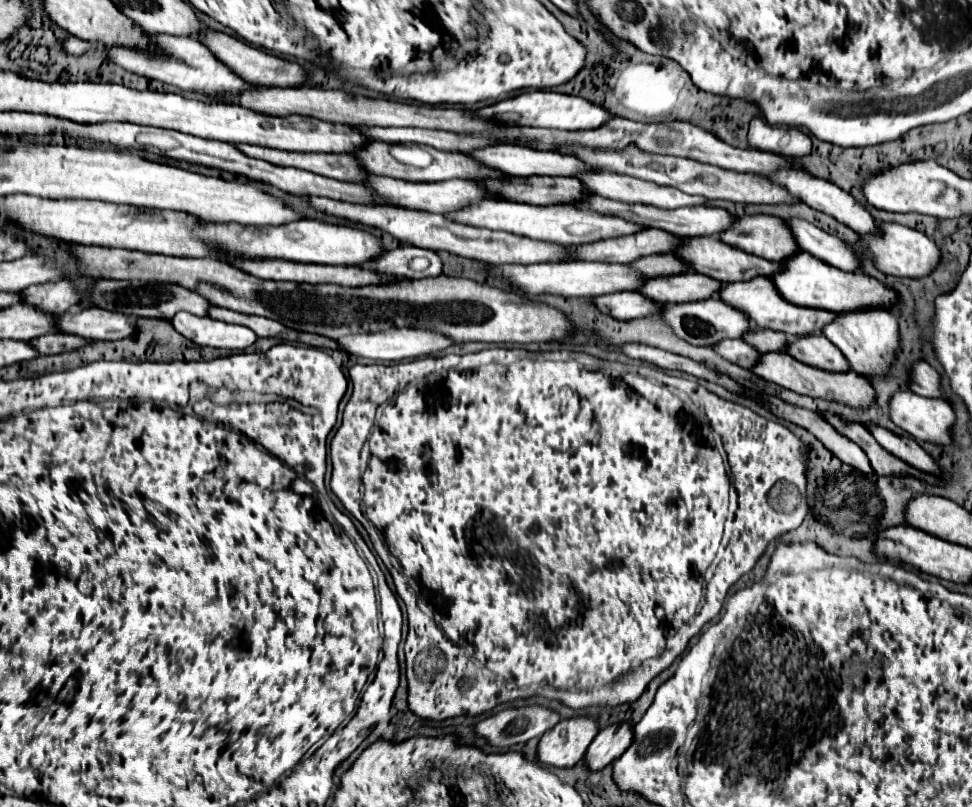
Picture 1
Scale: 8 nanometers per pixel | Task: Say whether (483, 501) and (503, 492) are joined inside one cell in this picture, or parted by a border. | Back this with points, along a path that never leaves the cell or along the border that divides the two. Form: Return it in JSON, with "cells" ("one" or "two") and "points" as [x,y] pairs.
{"cells":"one","points":[[493,506]]}

